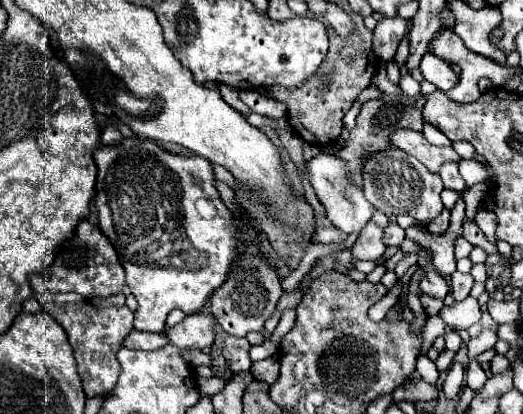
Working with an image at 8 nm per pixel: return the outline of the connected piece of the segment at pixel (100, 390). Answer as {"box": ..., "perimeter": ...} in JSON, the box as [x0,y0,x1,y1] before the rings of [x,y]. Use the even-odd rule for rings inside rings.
{"box":[32,276,134,398],"perimeter":[[[32,276],[32,286],[36,288],[38,302],[54,320],[58,320],[58,324],[68,334],[86,396],[94,398],[108,394],[116,386],[120,376],[120,364],[116,360],[116,352],[120,350],[124,336],[132,330],[134,314],[128,310],[128,306],[106,306],[106,308],[92,306],[84,296],[74,292],[54,294],[46,288],[40,288],[38,286],[40,282],[44,282],[42,276]]]}

